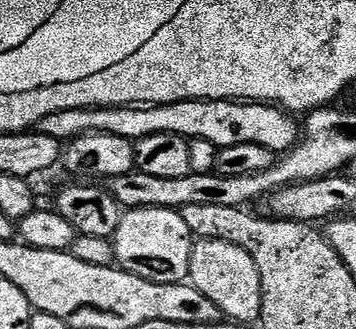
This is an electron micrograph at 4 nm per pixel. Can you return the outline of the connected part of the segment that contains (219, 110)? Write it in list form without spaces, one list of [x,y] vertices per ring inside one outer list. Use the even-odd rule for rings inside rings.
[[[179,101],[164,105],[140,107],[140,129],[136,129],[136,107],[121,105],[114,109],[71,109],[51,113],[34,126],[35,132],[50,135],[61,143],[72,141],[76,137],[90,133],[109,133],[129,139],[140,140],[156,134],[178,135],[191,140],[206,140],[219,151],[226,147],[238,147],[238,143],[258,143],[258,147],[266,147],[271,153],[283,155],[295,146],[302,132],[296,125],[297,118],[277,105],[266,105],[263,101]]]

